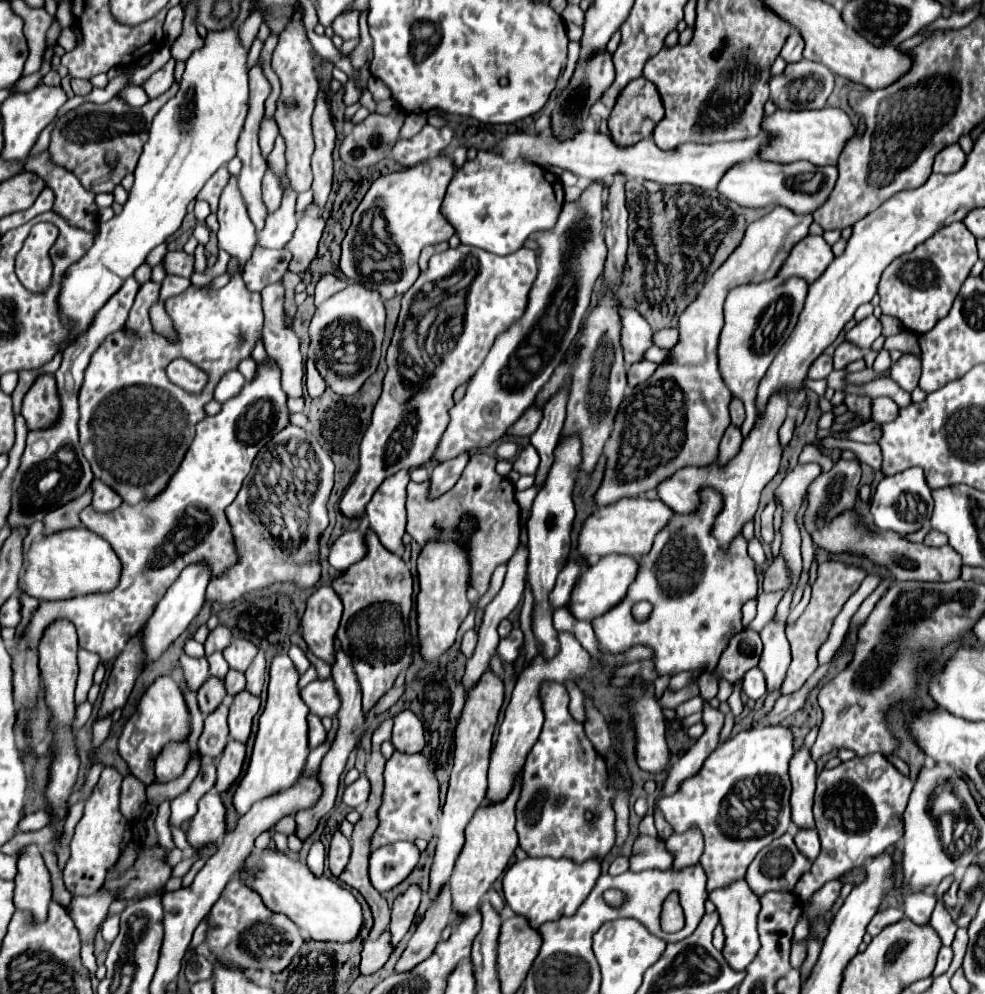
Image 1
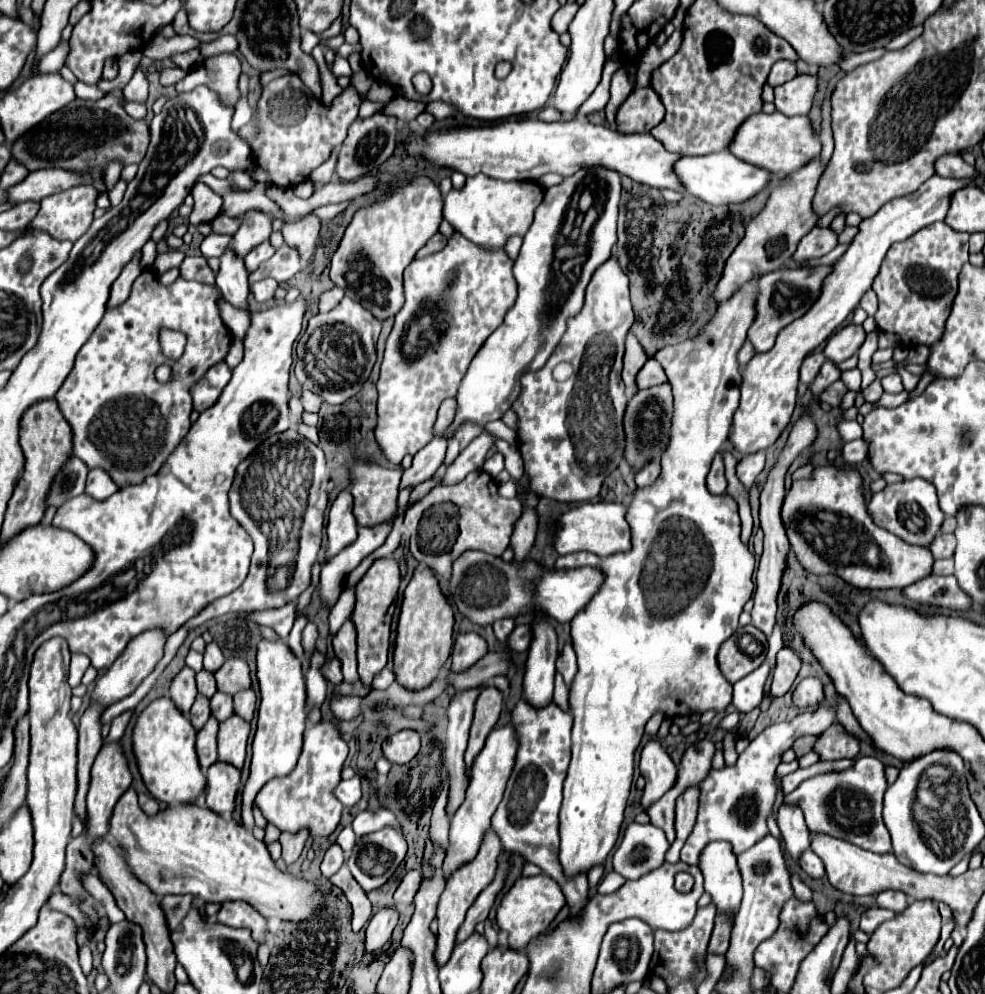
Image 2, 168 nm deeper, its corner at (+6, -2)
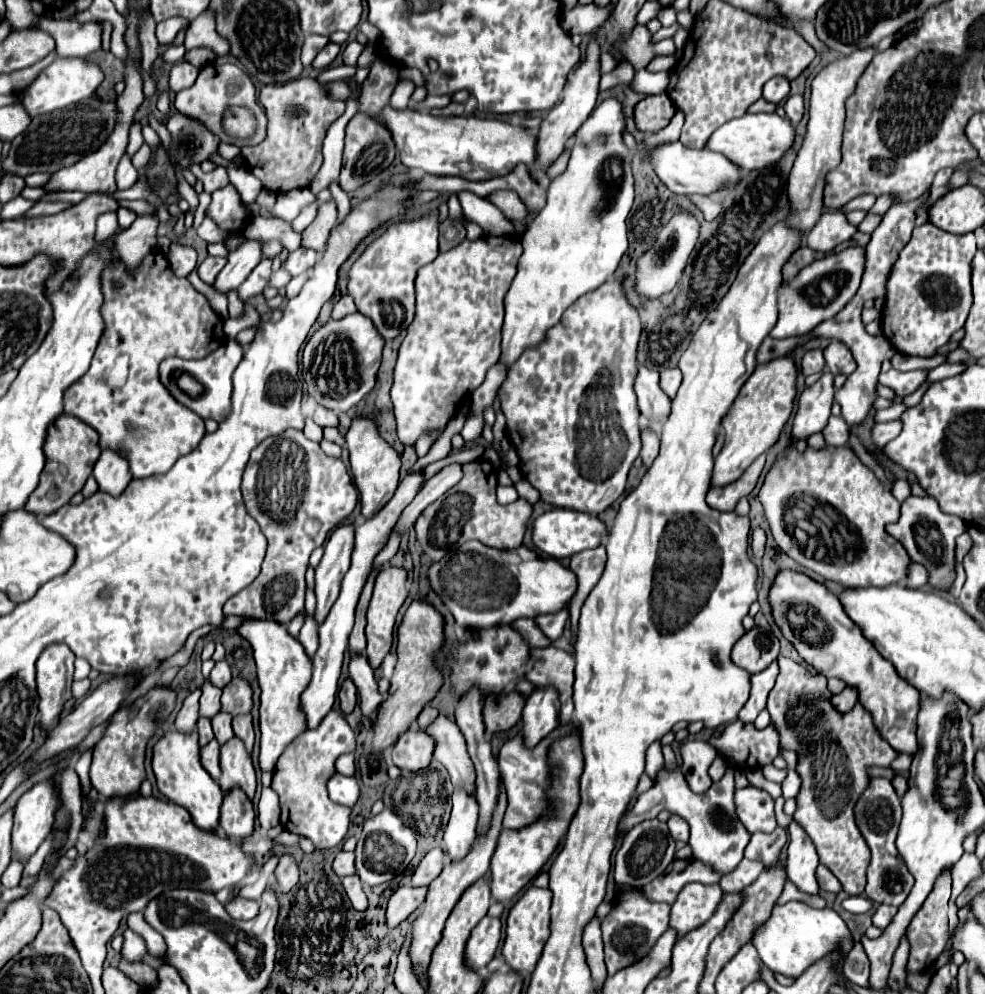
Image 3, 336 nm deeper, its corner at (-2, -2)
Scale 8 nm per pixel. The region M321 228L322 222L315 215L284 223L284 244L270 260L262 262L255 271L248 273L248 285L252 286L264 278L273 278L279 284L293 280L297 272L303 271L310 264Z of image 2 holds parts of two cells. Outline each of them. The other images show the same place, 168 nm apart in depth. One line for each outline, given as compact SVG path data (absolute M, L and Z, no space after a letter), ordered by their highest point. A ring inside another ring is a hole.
M306 215L302 219L293 220L282 225L284 244L293 247L299 253L302 267L306 269L314 255L322 222L318 217Z
M283 244L270 260L262 262L255 271L248 273L248 285L252 286L264 278L273 278L279 284L289 283L297 272L303 270L297 250Z

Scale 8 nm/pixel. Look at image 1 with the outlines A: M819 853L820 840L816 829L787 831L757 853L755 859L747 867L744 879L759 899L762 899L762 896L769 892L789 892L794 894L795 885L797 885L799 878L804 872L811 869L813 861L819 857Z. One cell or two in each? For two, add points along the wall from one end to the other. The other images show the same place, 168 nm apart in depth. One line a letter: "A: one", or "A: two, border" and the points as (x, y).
A: two, border (793, 832), (793, 841), (797, 850), (812, 862)

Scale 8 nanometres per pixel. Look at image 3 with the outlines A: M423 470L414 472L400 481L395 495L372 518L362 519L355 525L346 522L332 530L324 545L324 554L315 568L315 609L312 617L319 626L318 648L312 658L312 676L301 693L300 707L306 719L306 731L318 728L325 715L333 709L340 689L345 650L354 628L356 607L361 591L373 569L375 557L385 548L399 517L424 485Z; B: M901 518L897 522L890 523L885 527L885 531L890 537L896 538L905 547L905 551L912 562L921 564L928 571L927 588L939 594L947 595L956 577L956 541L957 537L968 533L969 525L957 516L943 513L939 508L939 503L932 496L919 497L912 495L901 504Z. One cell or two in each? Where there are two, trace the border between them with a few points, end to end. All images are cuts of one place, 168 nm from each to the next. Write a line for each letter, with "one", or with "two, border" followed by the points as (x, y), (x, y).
A: two, border (356, 525), (348, 568), (340, 580), (338, 594), (319, 627)
B: one

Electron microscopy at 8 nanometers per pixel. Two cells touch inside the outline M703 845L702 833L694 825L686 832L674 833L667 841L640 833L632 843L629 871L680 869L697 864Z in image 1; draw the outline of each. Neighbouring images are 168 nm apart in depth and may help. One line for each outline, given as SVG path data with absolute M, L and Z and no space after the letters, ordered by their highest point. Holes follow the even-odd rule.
M693 825L686 832L674 833L666 841L666 845L670 852L674 852L673 867L680 869L698 863L704 840L699 827Z
M639 834L632 843L629 871L642 872L650 869L669 869L674 864L674 852L667 849L666 841L658 837Z

